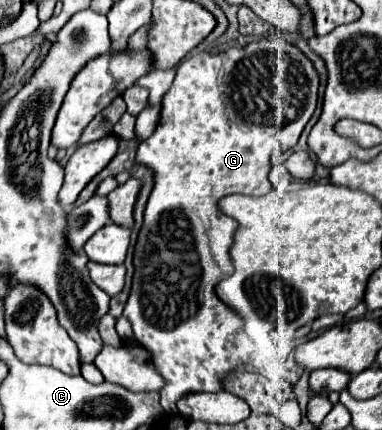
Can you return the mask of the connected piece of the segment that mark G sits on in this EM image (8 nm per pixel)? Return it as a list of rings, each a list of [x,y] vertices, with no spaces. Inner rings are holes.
[[[262,39],[218,55],[204,51],[178,65],[174,83],[162,99],[156,131],[138,145],[136,163],[152,169],[154,187],[134,247],[134,279],[122,315],[132,323],[138,343],[152,353],[152,363],[166,383],[160,389],[160,405],[166,413],[178,413],[176,401],[182,395],[192,391],[220,391],[224,375],[250,361],[250,341],[244,333],[244,319],[214,293],[214,287],[226,277],[218,263],[230,263],[228,249],[236,231],[236,221],[224,217],[216,203],[230,193],[266,195],[272,189],[268,181],[270,155],[278,143],[298,143],[304,125],[316,109],[318,85],[318,73],[312,63],[286,41],[274,43]],[[302,81],[308,81],[310,93],[304,105],[300,105],[302,99],[294,95],[294,91],[298,91],[294,83]]]

